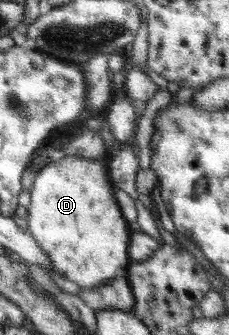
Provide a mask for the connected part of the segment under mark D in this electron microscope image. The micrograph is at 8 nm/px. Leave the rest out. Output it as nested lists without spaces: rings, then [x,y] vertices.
[[[74,154],[41,165],[30,189],[27,229],[38,246],[47,254],[56,273],[82,287],[98,287],[110,282],[119,268],[130,263],[127,251],[132,232],[117,204],[106,163],[97,159],[80,158]]]

